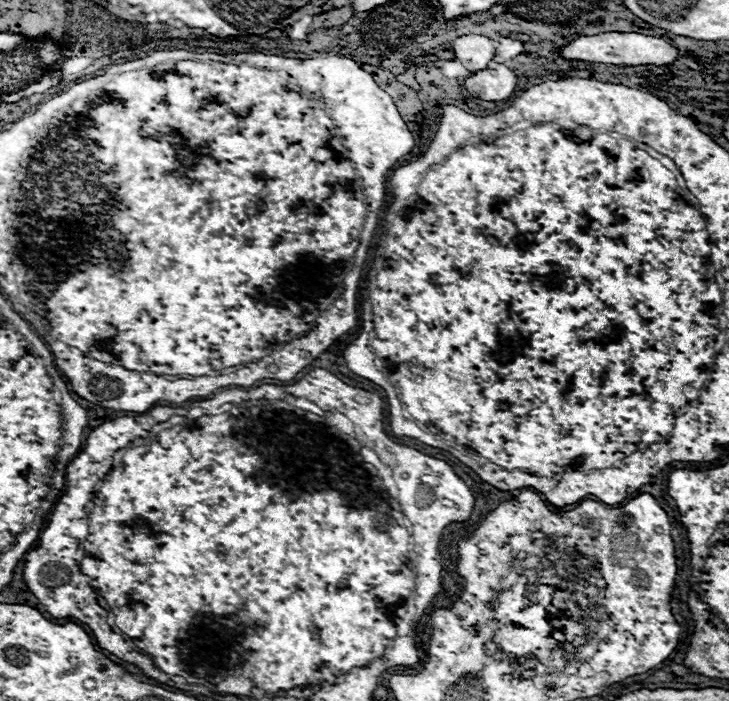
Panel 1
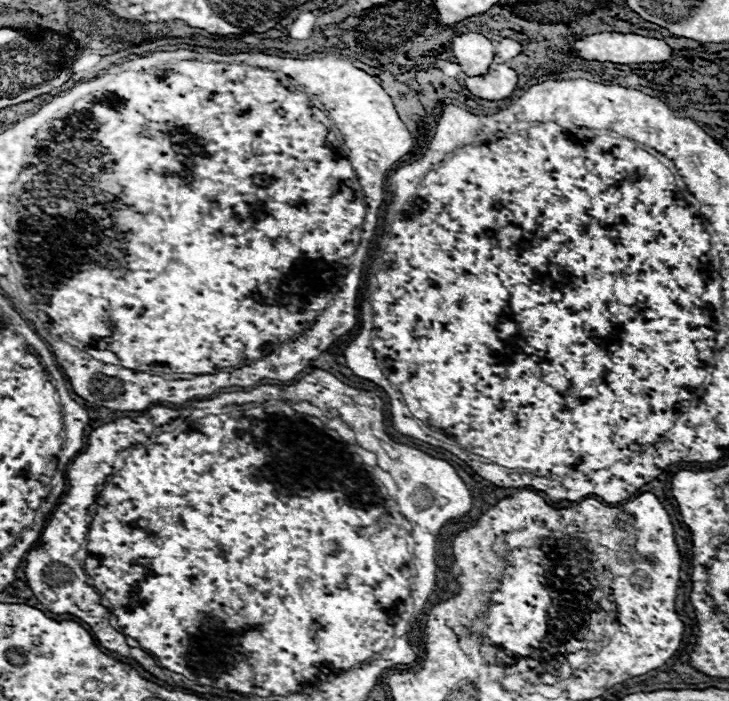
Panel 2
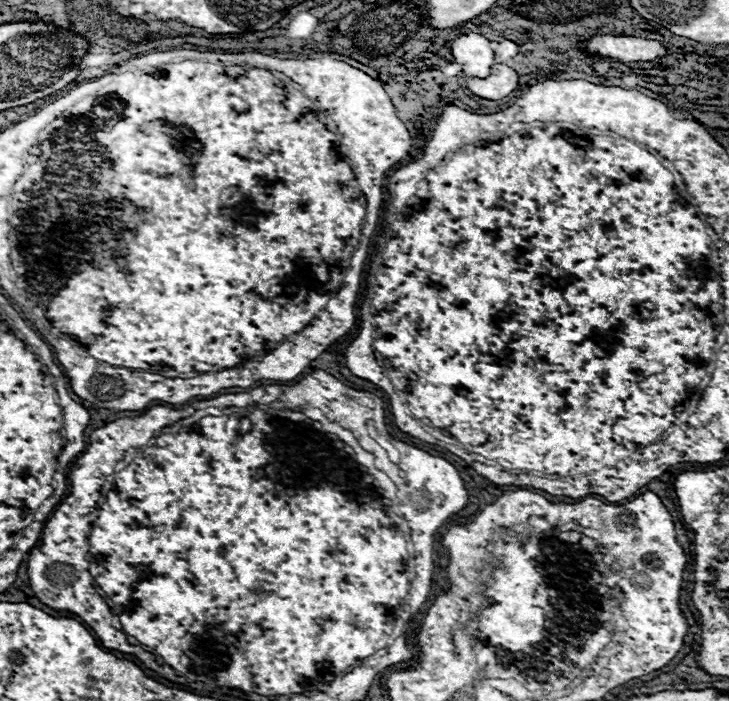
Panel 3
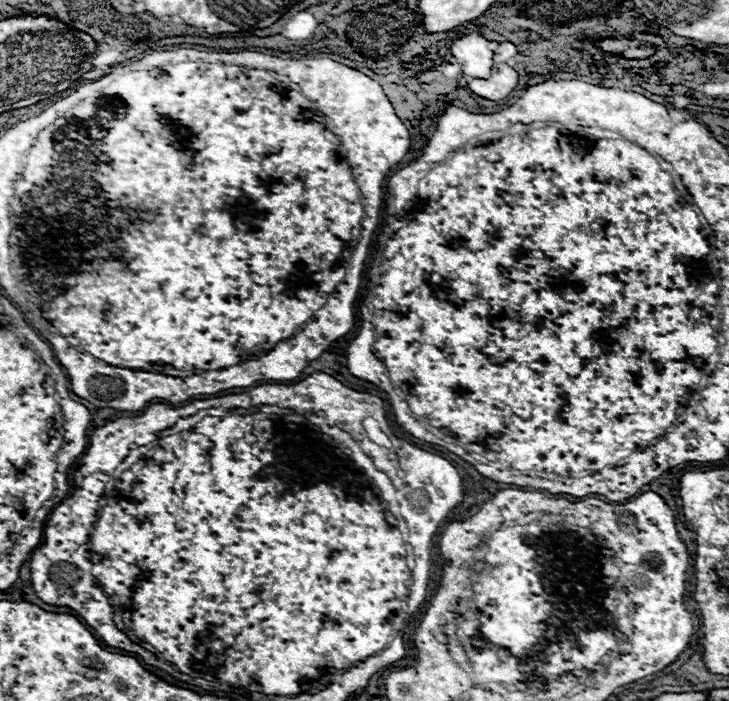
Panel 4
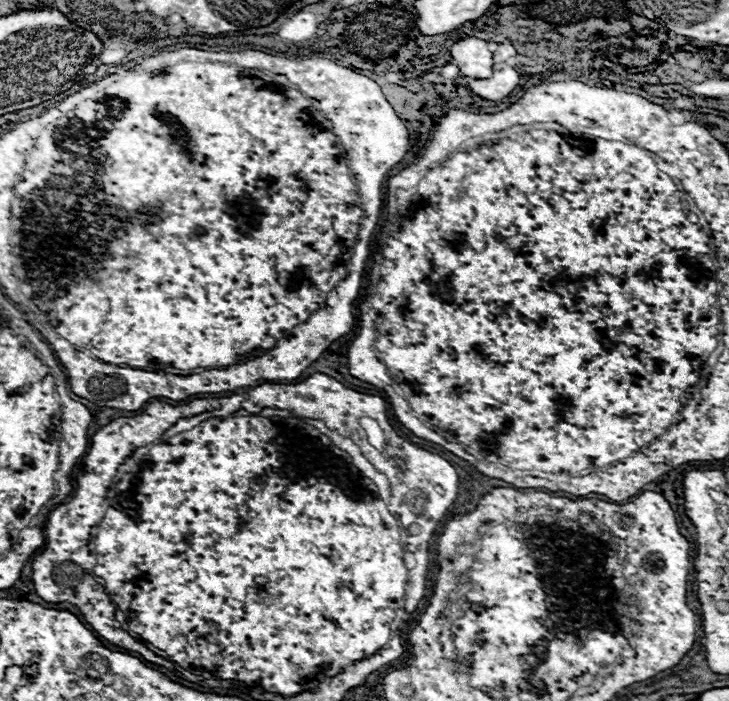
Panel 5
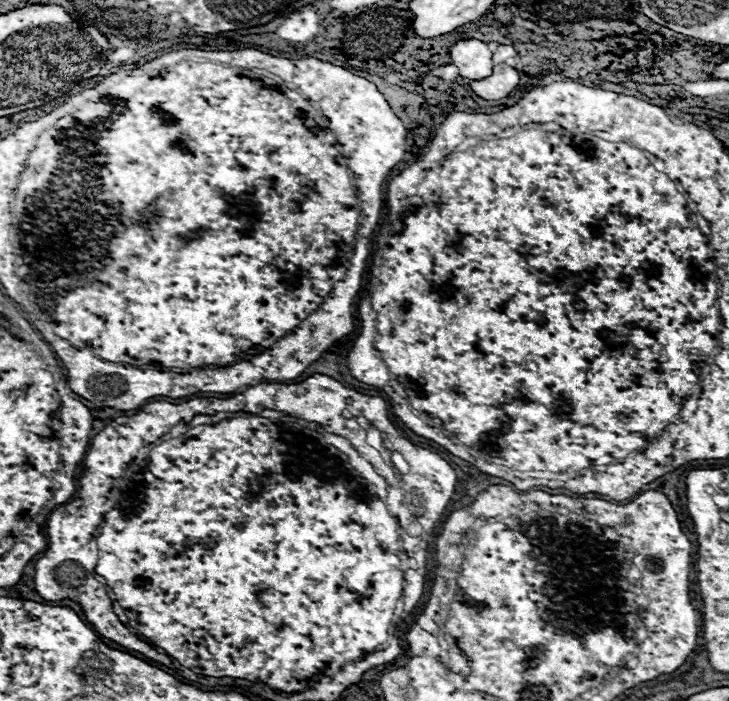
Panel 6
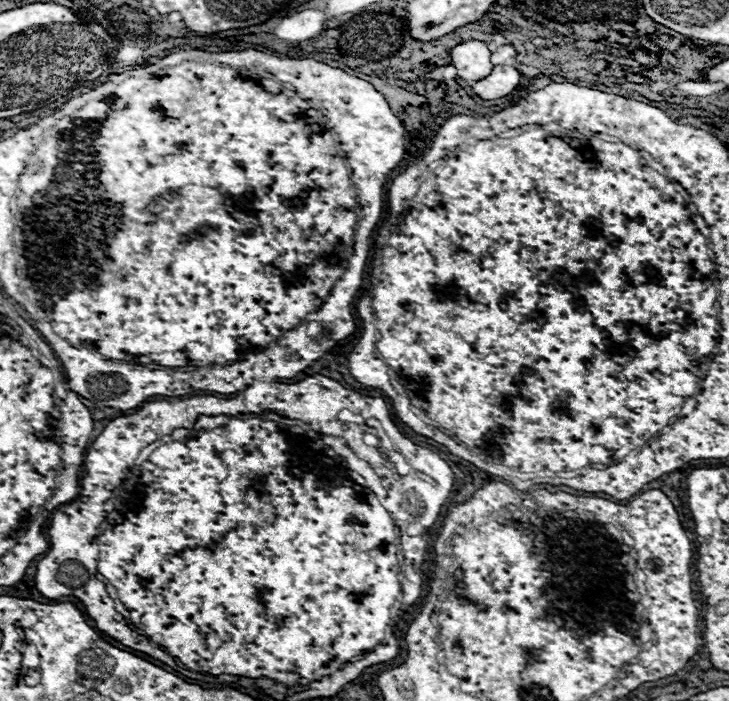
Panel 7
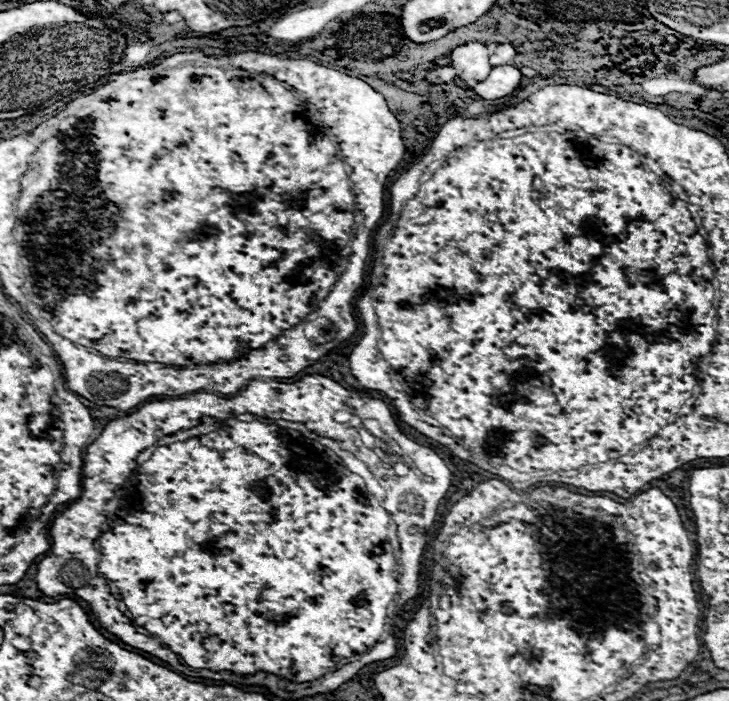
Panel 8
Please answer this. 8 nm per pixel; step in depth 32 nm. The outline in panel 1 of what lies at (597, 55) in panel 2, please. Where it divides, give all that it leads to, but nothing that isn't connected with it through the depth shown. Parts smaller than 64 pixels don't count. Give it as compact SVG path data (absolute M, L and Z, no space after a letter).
M604 32L594 36L580 36L574 42L570 42L562 52L564 58L570 60L586 60L586 62L602 62L602 64L618 64L618 66L638 66L638 64L672 64L678 56L678 50L672 48L668 42L654 38L654 36L642 36L636 32Z

